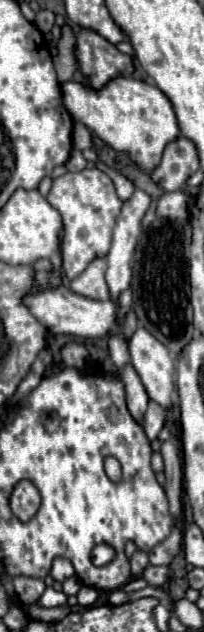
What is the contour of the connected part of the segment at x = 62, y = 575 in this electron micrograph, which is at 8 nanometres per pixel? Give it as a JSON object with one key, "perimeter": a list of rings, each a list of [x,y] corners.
{"perimeter":[[[58,556],[54,562],[52,562],[52,570],[50,570],[50,576],[56,580],[56,582],[64,582],[68,578],[72,578],[76,572],[74,572],[74,566],[70,564],[70,560],[66,560],[64,556]]]}

